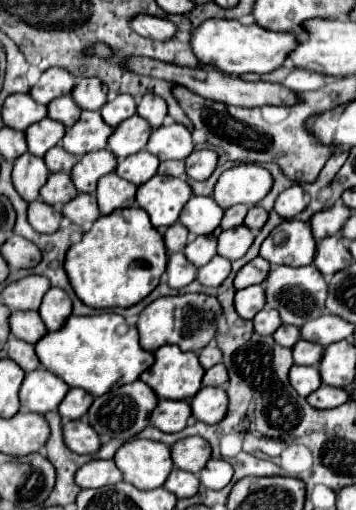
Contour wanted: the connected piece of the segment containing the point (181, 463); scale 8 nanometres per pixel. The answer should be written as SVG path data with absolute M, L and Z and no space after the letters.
M203 437L181 439L173 445L171 451L175 467L189 473L199 473L211 459L211 445Z

